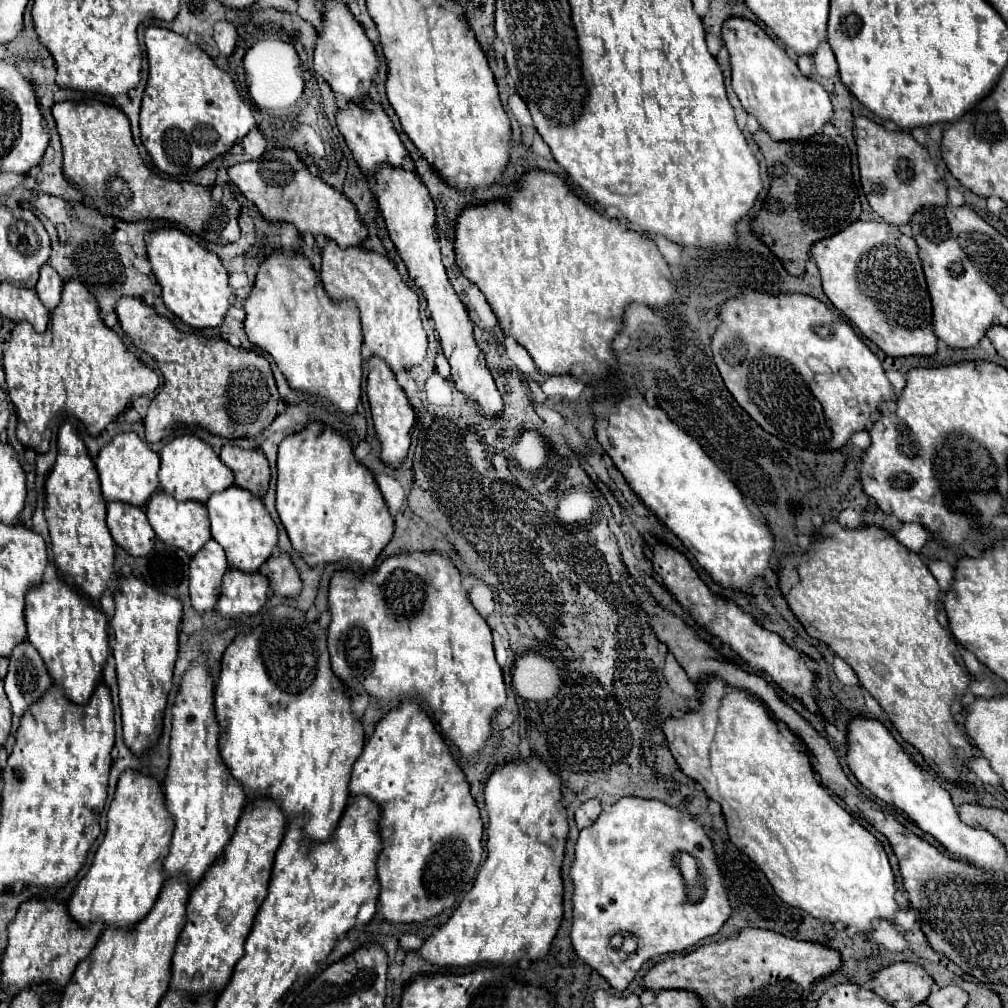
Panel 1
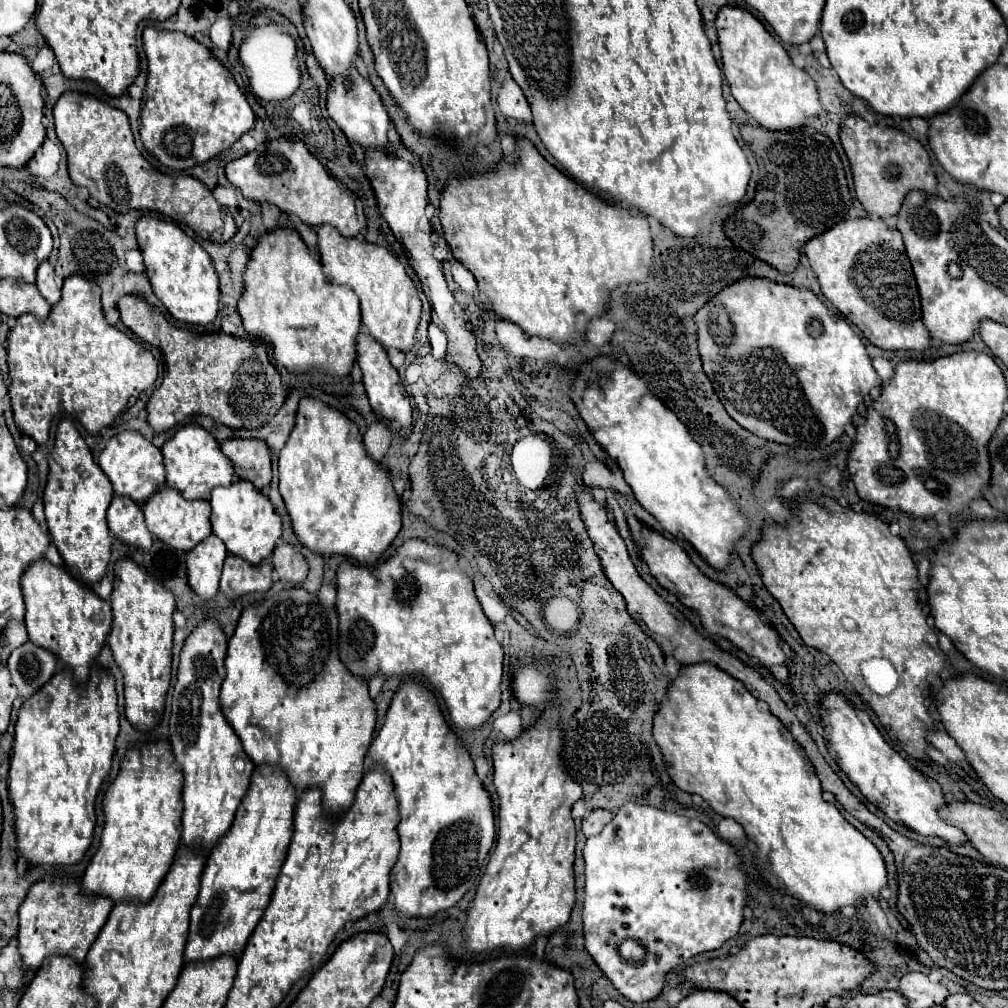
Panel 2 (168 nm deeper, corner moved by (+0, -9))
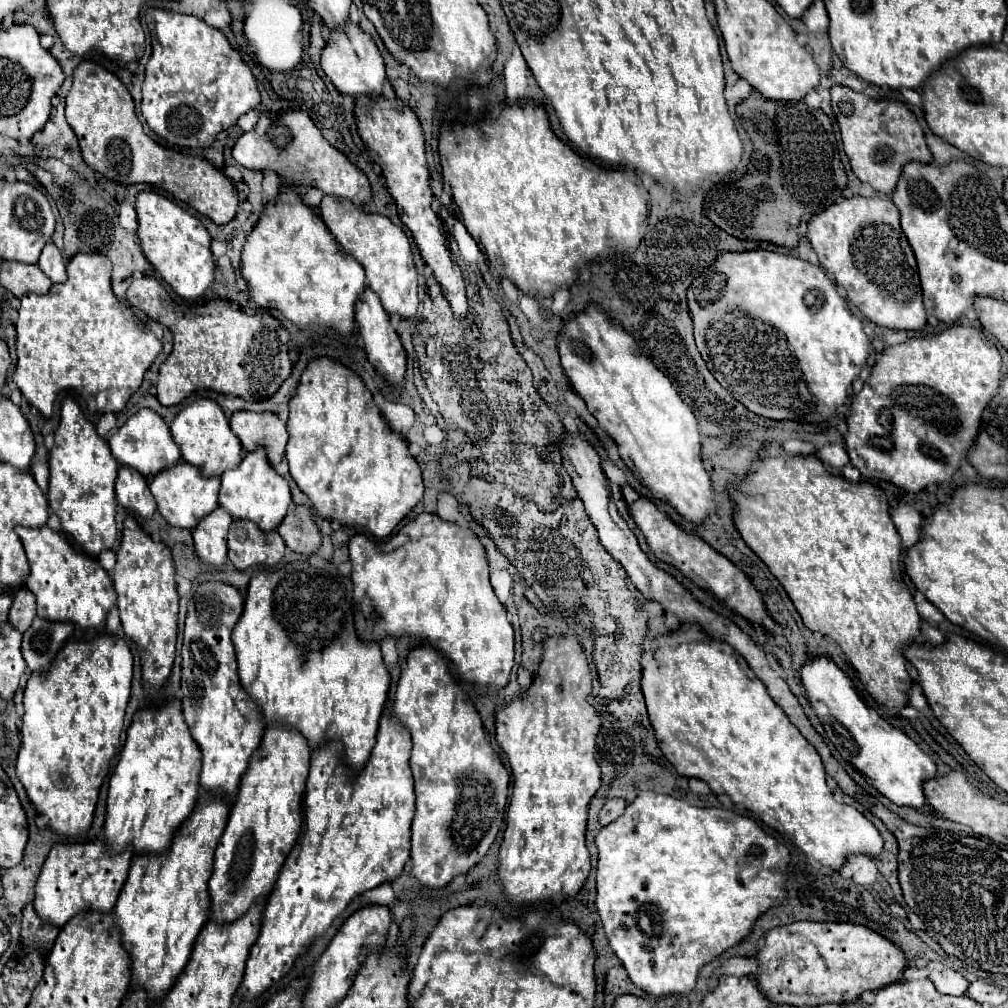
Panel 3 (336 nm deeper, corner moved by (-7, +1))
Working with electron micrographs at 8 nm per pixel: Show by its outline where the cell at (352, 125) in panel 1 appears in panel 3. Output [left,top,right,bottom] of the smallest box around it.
[321,21,385,97]

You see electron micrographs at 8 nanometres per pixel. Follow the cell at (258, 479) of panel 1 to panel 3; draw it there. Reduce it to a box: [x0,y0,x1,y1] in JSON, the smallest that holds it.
[229,411,289,465]

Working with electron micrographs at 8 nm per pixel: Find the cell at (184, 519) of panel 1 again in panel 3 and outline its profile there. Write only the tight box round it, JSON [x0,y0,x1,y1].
[149,461,221,529]

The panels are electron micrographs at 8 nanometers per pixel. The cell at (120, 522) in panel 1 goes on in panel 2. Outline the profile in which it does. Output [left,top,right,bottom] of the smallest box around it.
[108,497,152,549]

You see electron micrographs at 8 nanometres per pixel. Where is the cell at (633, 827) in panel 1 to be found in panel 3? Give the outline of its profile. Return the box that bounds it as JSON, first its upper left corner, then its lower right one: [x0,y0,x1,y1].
[595,791,789,997]

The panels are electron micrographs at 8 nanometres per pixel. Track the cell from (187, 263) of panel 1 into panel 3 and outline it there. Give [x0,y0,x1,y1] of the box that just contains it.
[135,191,215,299]

